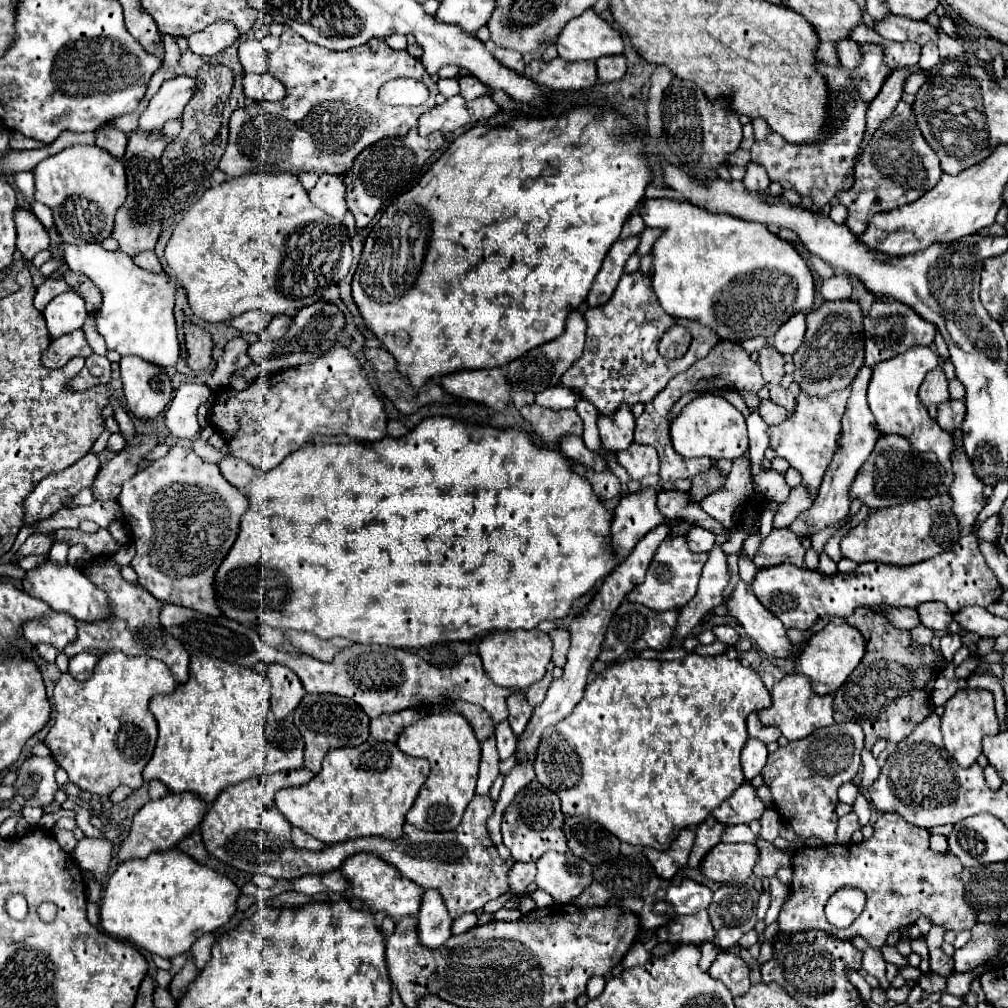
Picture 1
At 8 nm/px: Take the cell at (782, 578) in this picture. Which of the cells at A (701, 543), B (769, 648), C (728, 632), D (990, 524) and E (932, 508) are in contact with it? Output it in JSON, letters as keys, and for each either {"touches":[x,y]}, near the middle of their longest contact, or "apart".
{"A":"apart","B":{"touches":[768,609]},"C":"apart","D":{"touches":[976,536]},"E":{"touches":[910,564]}}

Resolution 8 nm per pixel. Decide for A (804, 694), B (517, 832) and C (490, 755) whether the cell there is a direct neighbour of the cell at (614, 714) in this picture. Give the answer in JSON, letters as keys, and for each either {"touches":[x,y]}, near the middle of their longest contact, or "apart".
{"A":{"touches":[766,707]},"B":{"touches":[552,792]},"C":"apart"}

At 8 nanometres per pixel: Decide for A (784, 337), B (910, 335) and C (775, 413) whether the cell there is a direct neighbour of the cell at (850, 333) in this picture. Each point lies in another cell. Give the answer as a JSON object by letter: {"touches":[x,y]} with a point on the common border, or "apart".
{"A":{"touches":[804,334]},"B":{"touches":[863,340]},"C":"apart"}

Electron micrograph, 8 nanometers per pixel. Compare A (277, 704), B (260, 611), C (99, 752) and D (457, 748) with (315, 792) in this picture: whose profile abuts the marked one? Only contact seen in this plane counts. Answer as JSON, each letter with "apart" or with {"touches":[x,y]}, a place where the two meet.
{"A":"apart","B":"apart","C":"apart","D":{"touches":[424,781]}}

